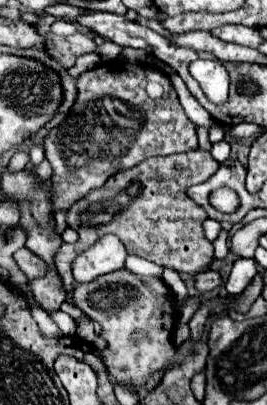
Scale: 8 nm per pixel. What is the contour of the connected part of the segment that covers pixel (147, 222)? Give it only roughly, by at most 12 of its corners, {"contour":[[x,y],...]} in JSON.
{"contour":[[199,148],[117,172],[67,210],[79,242],[55,266],[105,234],[127,254],[175,272],[213,262],[207,214],[185,190],[219,164]]}

